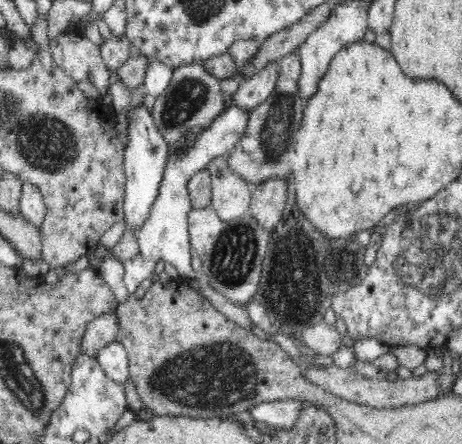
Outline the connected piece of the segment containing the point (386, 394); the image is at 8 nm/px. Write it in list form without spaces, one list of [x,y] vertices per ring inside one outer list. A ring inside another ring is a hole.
[[[335,365],[323,367],[321,370],[305,366],[303,368],[307,379],[313,384],[324,388],[327,392],[345,400],[357,404],[374,406],[375,408],[401,407],[409,404],[416,405],[440,396],[439,392],[441,392],[441,388],[439,388],[439,382],[441,382],[441,376],[439,376],[440,371],[427,372],[425,376],[419,376],[419,378],[411,377],[407,378],[407,380],[397,379],[396,381],[385,383],[383,380],[364,378],[361,374],[357,374],[357,372],[351,369],[337,368]]]

